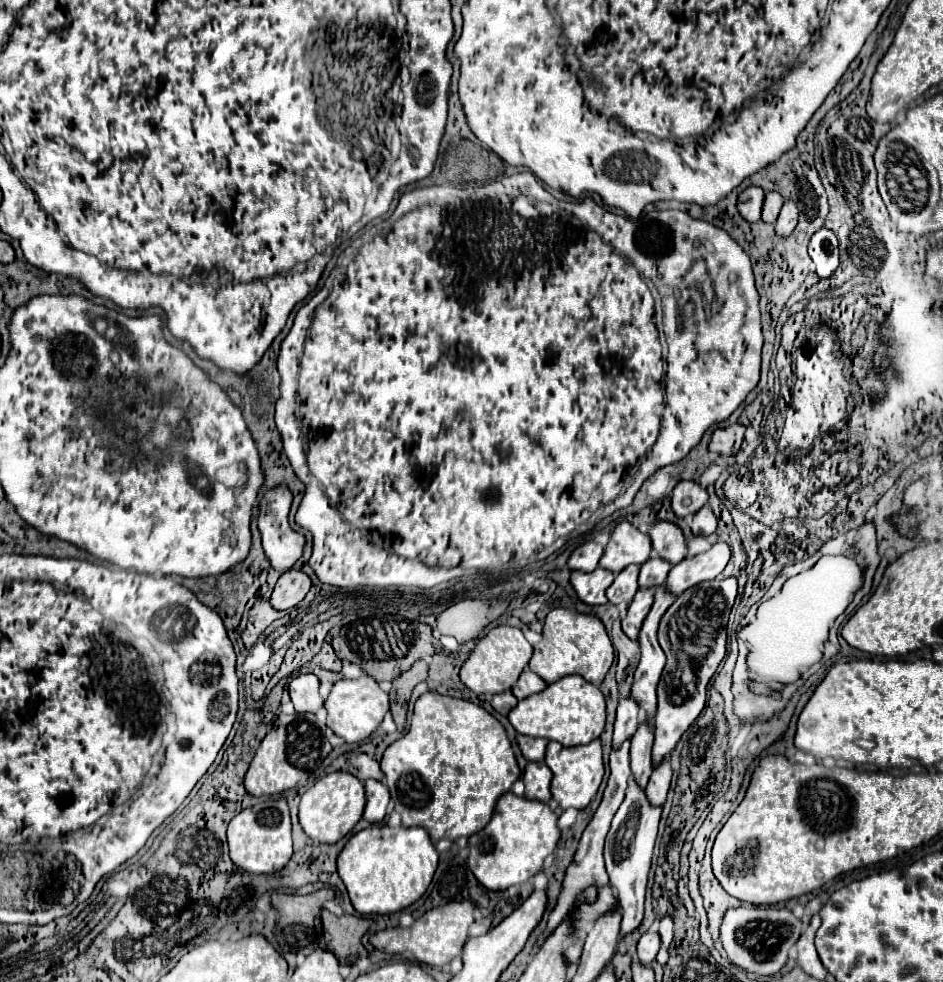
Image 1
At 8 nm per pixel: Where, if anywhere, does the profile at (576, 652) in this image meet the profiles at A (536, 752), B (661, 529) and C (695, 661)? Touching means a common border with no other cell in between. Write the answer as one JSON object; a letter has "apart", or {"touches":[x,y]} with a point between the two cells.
{"A":"apart","B":"apart","C":"apart"}

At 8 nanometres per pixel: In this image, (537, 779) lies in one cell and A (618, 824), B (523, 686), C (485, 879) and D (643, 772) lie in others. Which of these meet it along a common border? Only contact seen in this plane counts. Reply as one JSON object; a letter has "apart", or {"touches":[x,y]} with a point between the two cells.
{"A":"apart","B":"apart","C":{"touches":[536,800]},"D":"apart"}

